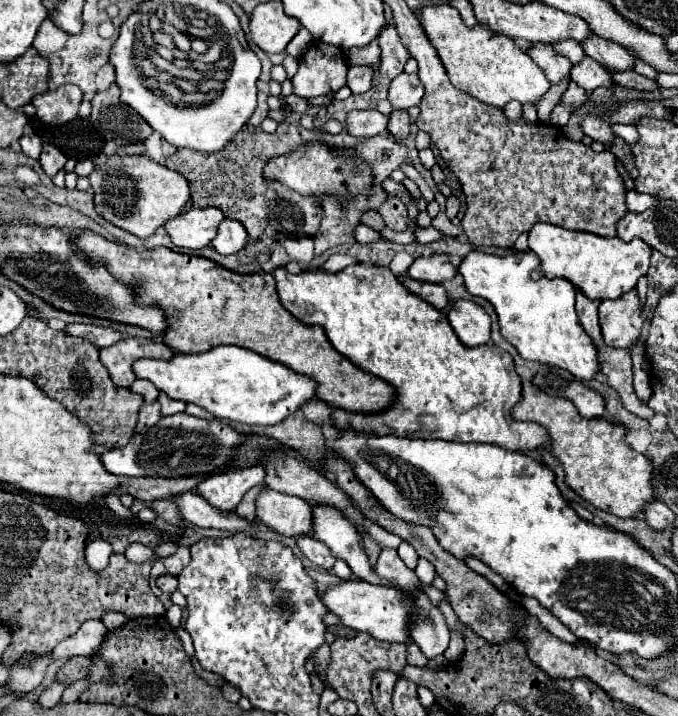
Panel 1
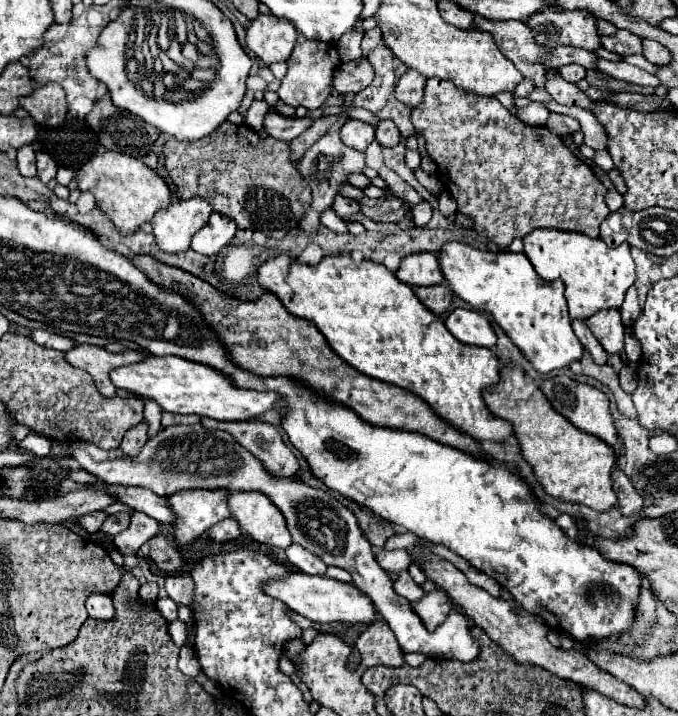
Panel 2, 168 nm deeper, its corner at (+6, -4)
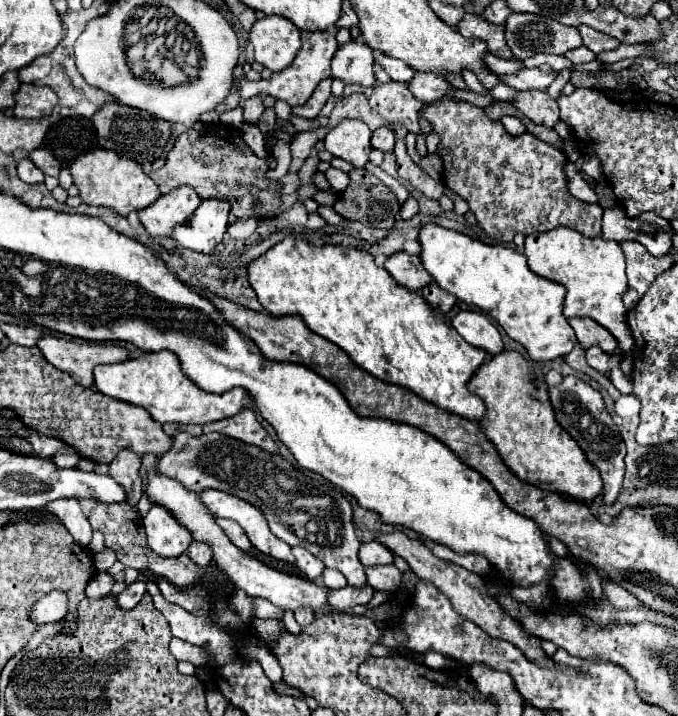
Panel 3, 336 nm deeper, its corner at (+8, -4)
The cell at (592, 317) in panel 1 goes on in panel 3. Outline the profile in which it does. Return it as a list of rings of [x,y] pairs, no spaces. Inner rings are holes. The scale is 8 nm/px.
[[[592,346],[592,348],[586,350],[586,358],[588,358],[588,364],[590,364],[594,370],[602,372],[602,374],[606,374],[606,372],[610,370],[610,354],[602,352],[602,350],[596,348],[596,346]]]

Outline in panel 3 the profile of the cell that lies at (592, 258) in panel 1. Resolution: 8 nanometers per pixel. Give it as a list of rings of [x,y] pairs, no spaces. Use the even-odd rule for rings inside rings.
[[[556,228],[550,232],[530,234],[526,236],[524,256],[528,258],[528,266],[534,274],[544,276],[548,280],[560,282],[566,286],[562,314],[566,318],[586,316],[606,330],[618,340],[622,352],[634,348],[632,332],[626,324],[626,308],[622,304],[622,294],[628,288],[626,282],[626,266],[624,266],[624,252],[618,242],[606,242],[598,238],[584,238],[576,230],[570,228]]]

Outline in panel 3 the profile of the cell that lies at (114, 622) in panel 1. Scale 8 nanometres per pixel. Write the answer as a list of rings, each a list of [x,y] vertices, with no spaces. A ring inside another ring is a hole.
[[[98,572],[94,578],[92,578],[92,584],[88,584],[86,588],[86,596],[88,598],[104,598],[110,594],[114,586],[114,578],[108,574],[108,572]]]

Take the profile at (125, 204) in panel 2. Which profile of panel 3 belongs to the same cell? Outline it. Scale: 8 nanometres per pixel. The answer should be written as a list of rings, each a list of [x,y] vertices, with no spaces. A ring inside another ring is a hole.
[[[96,148],[80,156],[70,166],[70,174],[74,178],[74,184],[80,190],[80,198],[84,204],[106,206],[122,216],[128,216],[132,210],[142,210],[150,206],[160,196],[156,182],[152,182],[150,176],[144,174],[140,164],[124,156],[118,156],[116,152],[108,152],[106,148]]]

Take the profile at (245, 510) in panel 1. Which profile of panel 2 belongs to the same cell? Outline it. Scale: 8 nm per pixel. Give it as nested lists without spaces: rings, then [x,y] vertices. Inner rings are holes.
[[[232,516],[226,518],[226,520],[220,520],[218,524],[214,524],[210,528],[210,538],[216,540],[216,542],[224,542],[224,540],[232,540],[240,536],[240,524],[238,520],[234,520]]]

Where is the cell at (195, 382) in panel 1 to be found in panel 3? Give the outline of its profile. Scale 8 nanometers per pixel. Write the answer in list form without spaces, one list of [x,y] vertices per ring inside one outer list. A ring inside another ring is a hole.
[[[156,352],[156,354],[140,354],[138,358],[130,358],[120,364],[104,364],[94,368],[94,386],[98,392],[116,398],[120,402],[128,402],[134,406],[142,406],[152,420],[166,424],[208,424],[216,422],[228,416],[238,414],[242,408],[250,406],[250,396],[242,388],[232,388],[224,394],[210,394],[200,390],[196,384],[192,384],[182,372],[178,358],[168,352]]]

